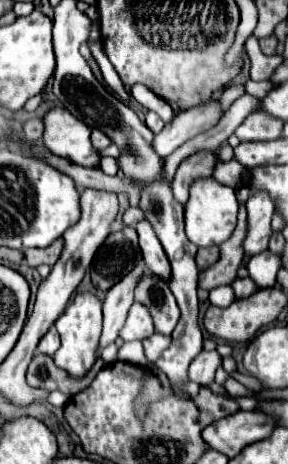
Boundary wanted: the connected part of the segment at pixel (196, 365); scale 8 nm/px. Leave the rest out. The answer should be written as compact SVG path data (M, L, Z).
M201 351L189 365L189 379L199 385L209 385L215 379L215 371L221 365L217 351Z

